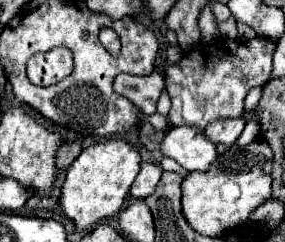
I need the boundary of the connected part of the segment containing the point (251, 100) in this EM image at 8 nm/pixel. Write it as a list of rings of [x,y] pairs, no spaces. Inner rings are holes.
[[[254,87],[252,88],[249,93],[247,94],[244,102],[244,114],[247,114],[250,112],[252,109],[254,109],[262,95],[262,87]]]

